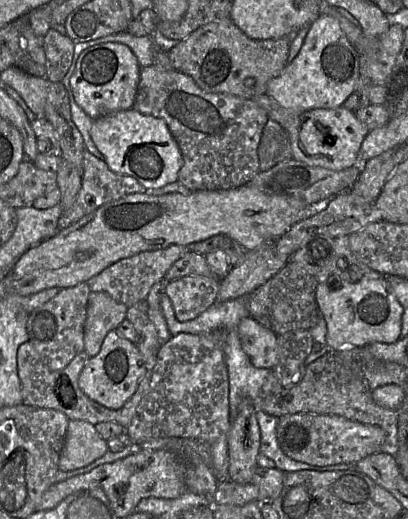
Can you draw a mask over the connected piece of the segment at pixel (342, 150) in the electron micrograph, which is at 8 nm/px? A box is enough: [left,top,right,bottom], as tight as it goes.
[253,94,370,171]

